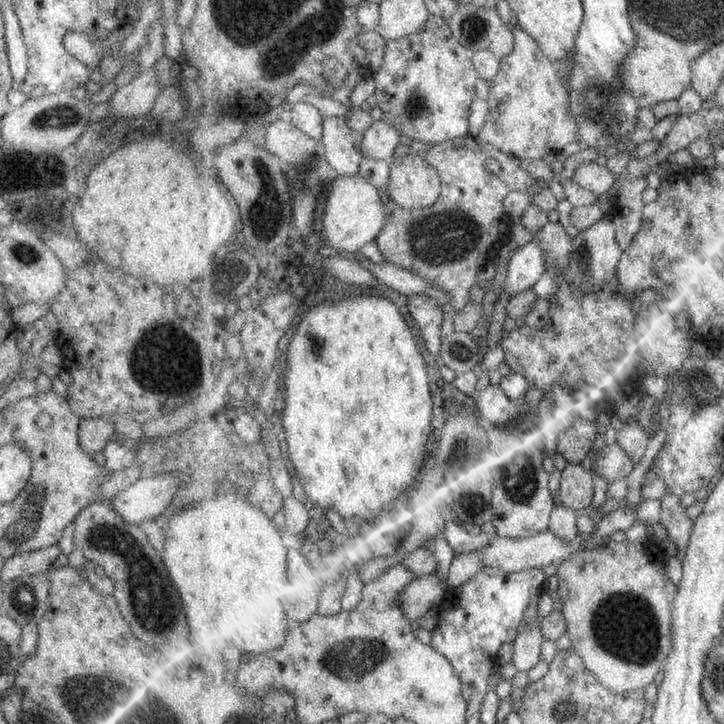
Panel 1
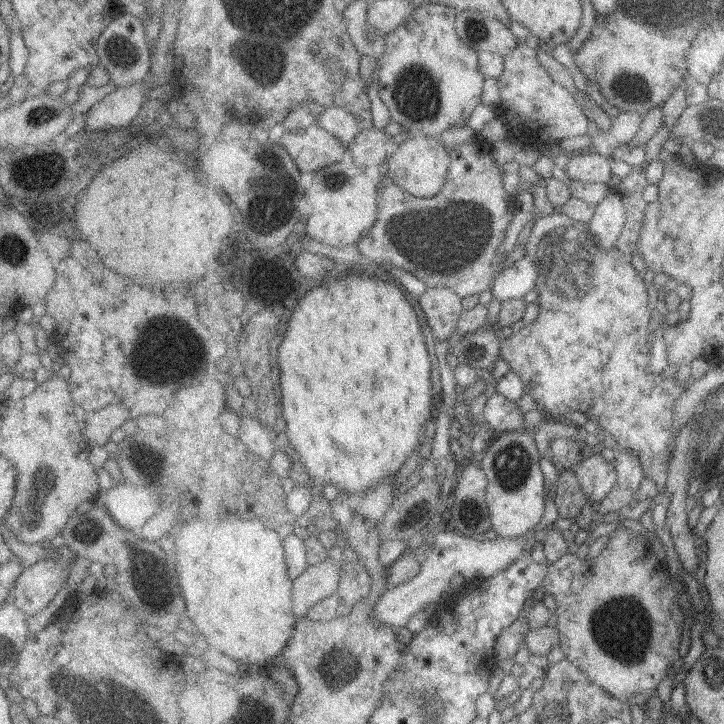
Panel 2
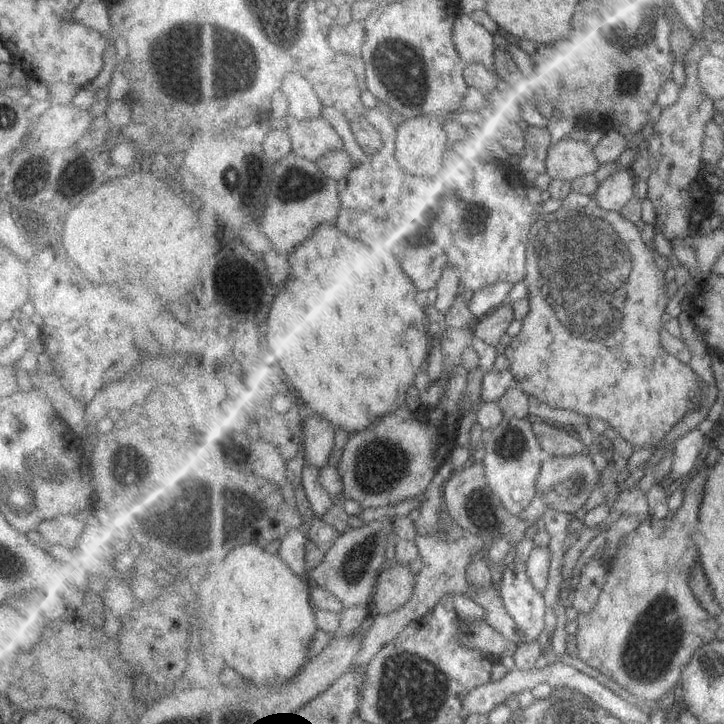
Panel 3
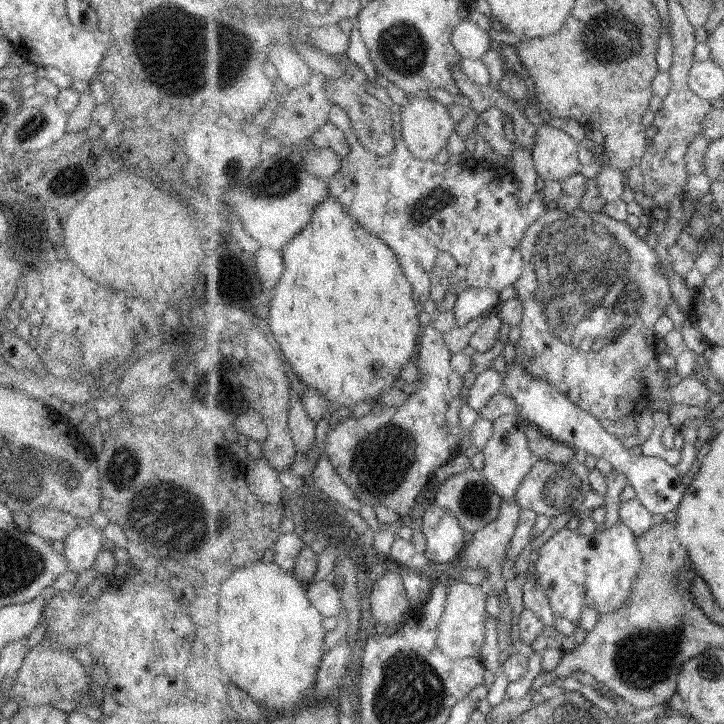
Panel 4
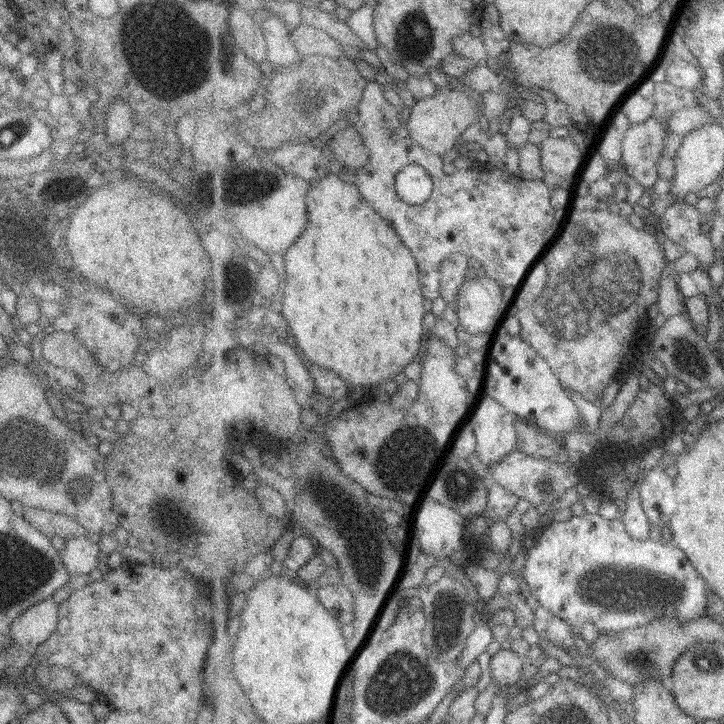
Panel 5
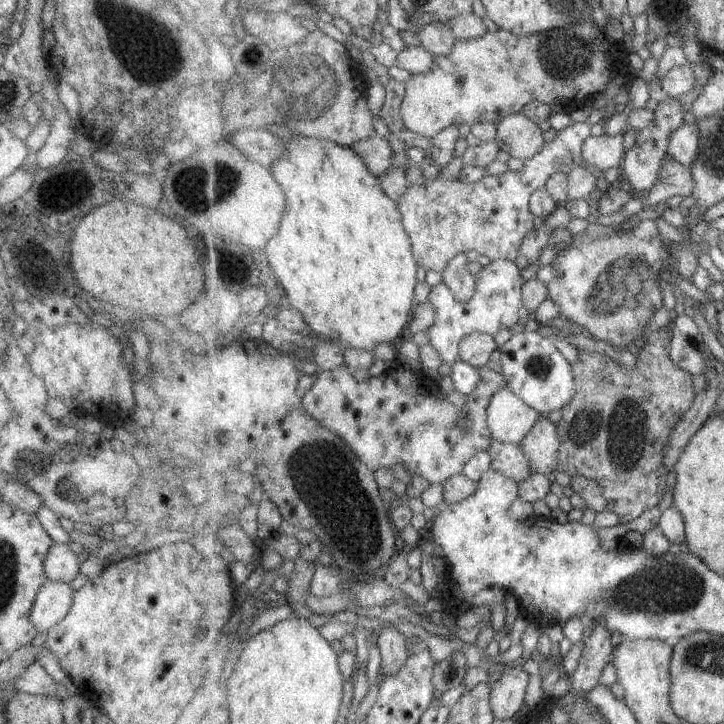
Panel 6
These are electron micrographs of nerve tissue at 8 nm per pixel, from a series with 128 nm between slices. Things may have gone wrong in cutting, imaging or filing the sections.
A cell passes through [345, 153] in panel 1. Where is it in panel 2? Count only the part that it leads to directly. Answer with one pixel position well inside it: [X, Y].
[337, 121]

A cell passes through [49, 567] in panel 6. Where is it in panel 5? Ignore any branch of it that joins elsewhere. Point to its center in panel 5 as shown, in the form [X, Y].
[80, 555]

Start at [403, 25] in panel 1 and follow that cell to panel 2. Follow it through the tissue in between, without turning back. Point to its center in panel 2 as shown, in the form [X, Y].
[387, 15]

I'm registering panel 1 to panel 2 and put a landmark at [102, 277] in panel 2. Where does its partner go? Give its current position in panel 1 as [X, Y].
[97, 281]

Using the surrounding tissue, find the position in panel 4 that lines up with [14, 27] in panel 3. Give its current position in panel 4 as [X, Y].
[18, 23]

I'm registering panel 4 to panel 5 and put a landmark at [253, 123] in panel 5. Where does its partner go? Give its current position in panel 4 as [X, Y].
[247, 120]

